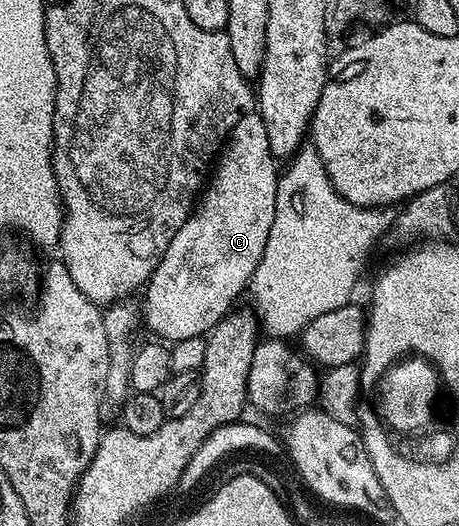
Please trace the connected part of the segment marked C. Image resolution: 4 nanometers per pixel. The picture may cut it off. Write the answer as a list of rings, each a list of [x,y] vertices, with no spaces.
[[[259,112],[243,114],[228,133],[228,141],[224,143],[222,153],[211,171],[210,181],[205,185],[186,224],[174,232],[174,240],[170,240],[166,252],[156,265],[156,271],[148,277],[143,287],[142,322],[156,333],[153,335],[164,340],[207,335],[213,326],[228,317],[235,307],[232,305],[236,297],[249,289],[254,272],[264,258],[270,224],[274,224],[278,181],[276,166],[278,160],[270,152],[270,140],[266,136],[262,116]]]

